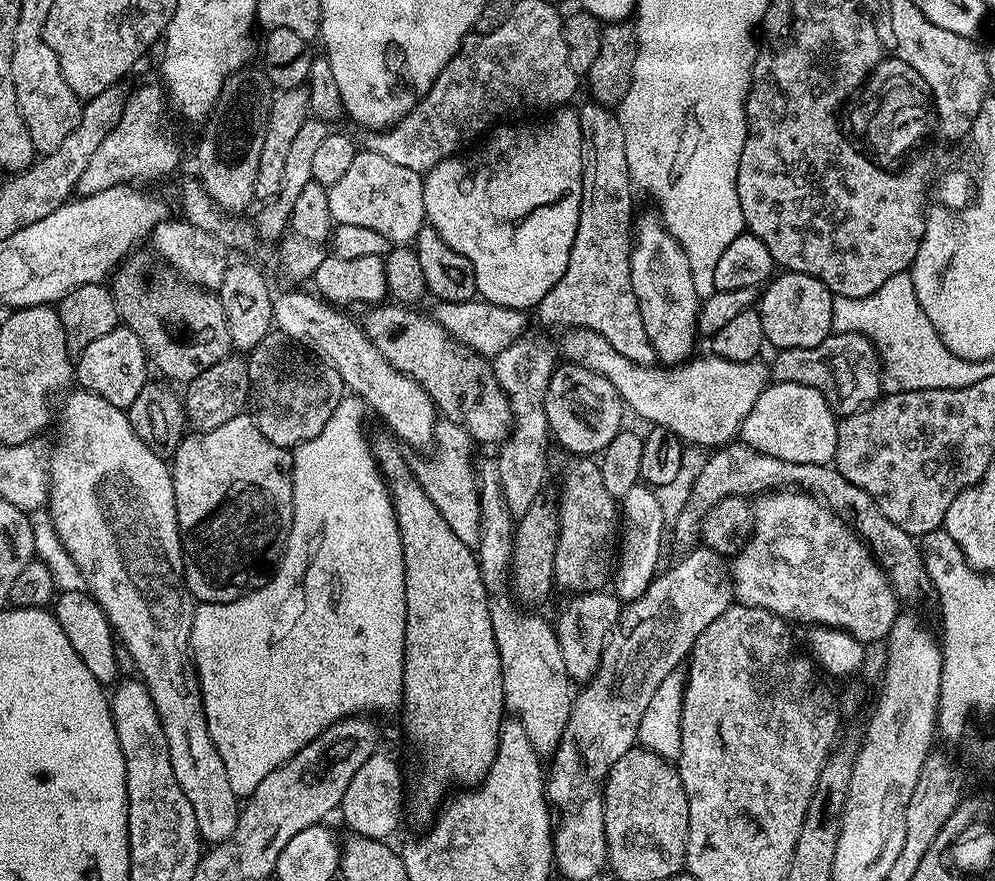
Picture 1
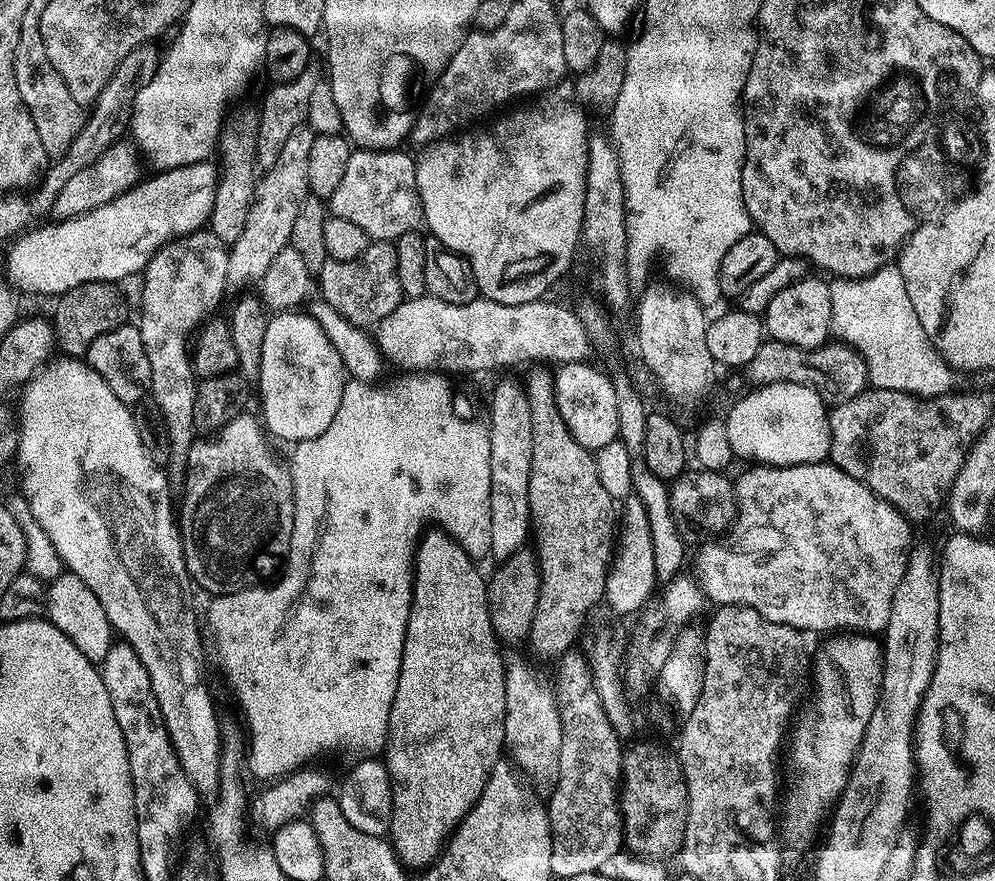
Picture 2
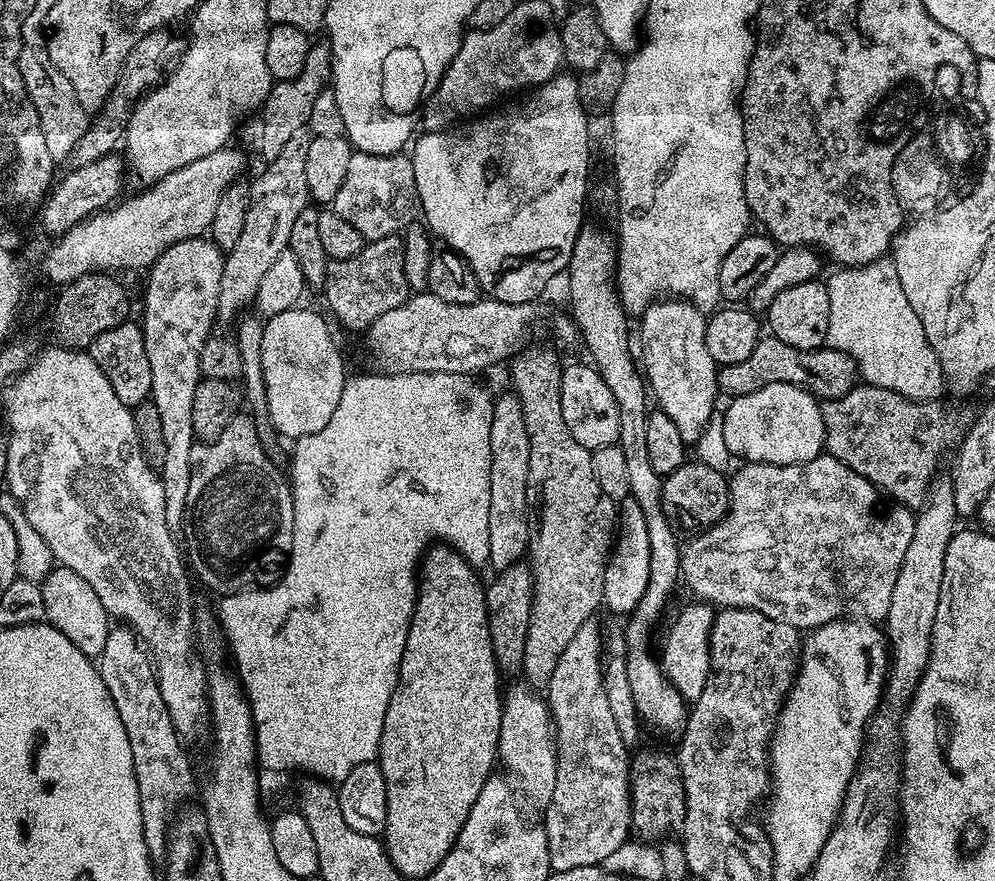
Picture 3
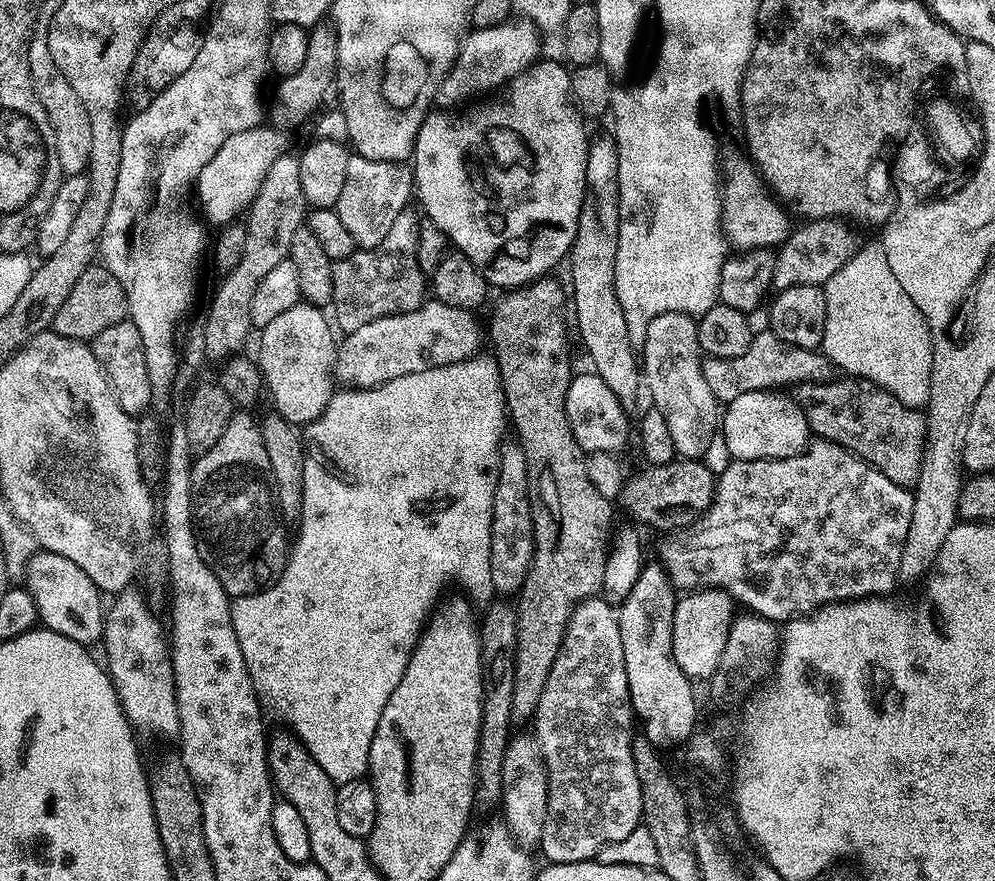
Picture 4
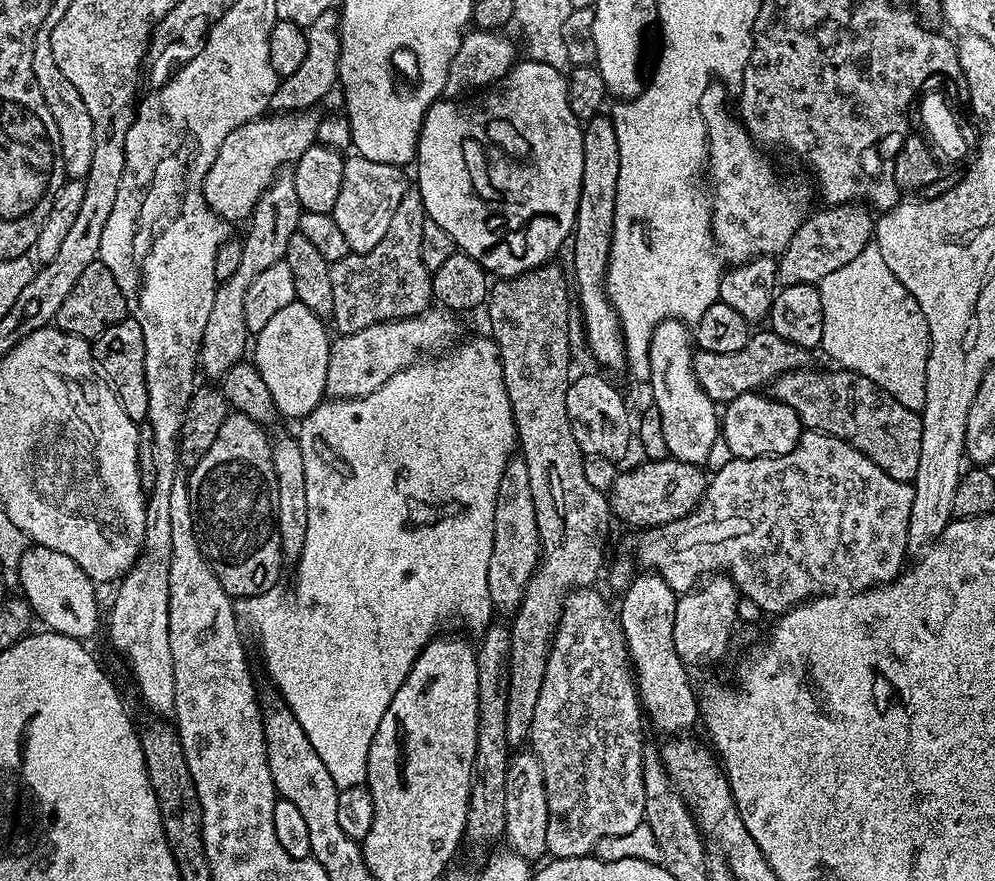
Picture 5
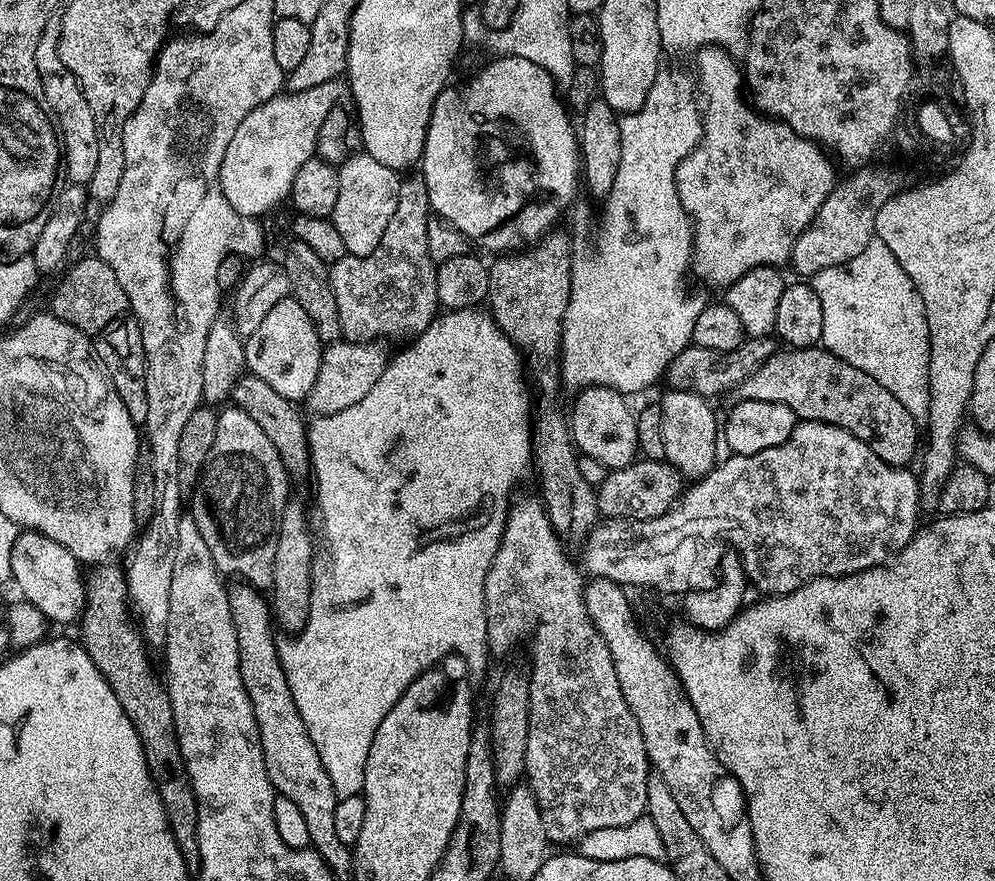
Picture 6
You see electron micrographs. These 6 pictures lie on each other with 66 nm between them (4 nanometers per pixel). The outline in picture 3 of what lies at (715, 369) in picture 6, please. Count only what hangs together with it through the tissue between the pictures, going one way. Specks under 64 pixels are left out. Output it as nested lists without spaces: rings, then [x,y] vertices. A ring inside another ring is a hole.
[[[765,335],[754,346],[746,362],[725,364],[717,371],[716,382],[721,393],[728,398],[742,394],[750,394],[754,390],[762,390],[762,386],[774,386],[774,382],[799,384],[808,389],[813,396],[824,400],[838,400],[858,383],[856,363],[845,352],[839,352],[830,347],[815,348],[807,352],[794,346],[786,346],[777,336]]]

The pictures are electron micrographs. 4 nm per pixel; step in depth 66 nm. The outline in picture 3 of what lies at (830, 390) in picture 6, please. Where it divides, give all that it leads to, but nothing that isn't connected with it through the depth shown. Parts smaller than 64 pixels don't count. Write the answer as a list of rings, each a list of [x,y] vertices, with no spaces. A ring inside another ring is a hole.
[[[857,383],[856,387],[851,388],[844,396],[838,400],[824,400],[821,412],[822,422],[824,423],[824,446],[827,455],[838,458],[838,462],[842,462],[846,466],[850,466],[850,470],[854,470],[862,478],[869,480],[874,487],[877,488],[885,497],[891,498],[895,503],[903,504],[905,508],[919,510],[924,507],[924,502],[928,498],[928,492],[933,483],[936,467],[940,464],[940,458],[947,452],[948,448],[958,446],[964,440],[969,428],[972,426],[974,419],[973,409],[968,409],[964,402],[956,402],[960,404],[944,405],[940,400],[911,400],[902,394],[898,394],[894,390],[886,390],[879,388],[873,384]]]

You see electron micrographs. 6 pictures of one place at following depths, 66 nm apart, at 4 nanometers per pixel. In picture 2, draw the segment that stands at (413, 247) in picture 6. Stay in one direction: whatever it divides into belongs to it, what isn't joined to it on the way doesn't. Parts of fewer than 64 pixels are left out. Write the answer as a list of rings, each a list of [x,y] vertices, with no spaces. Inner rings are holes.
[[[369,243],[359,260],[325,260],[318,269],[318,292],[326,303],[334,306],[334,310],[338,310],[338,314],[342,314],[342,318],[346,318],[355,328],[368,330],[378,326],[398,307],[402,299],[395,243]]]

